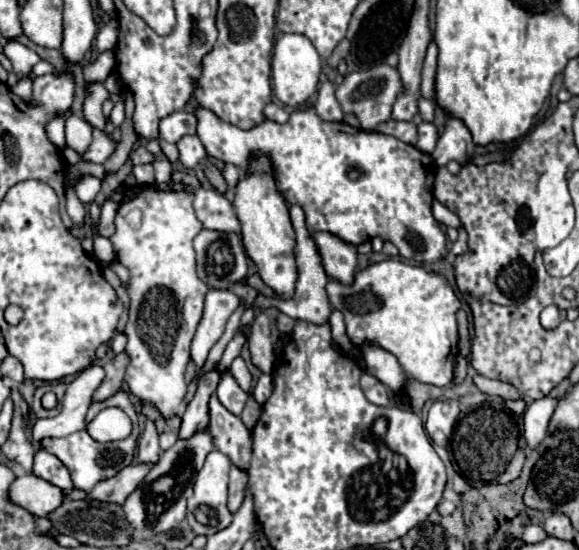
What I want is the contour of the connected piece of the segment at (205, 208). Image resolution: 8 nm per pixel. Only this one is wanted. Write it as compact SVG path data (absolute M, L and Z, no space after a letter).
M198 188L194 198L196 218L206 230L240 232L240 222L232 204L214 188Z

